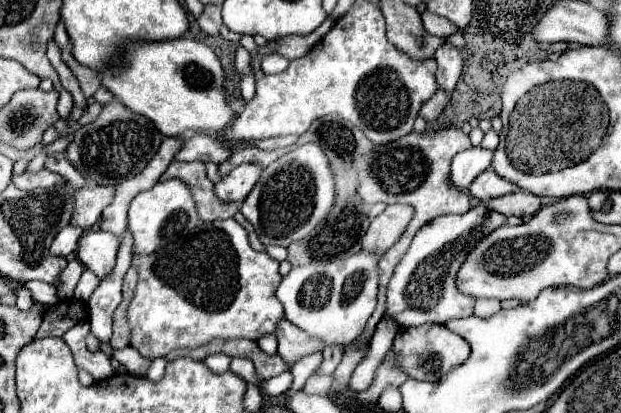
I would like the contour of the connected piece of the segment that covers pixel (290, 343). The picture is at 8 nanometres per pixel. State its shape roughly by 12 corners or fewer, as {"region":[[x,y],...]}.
{"region":[[289,320],[277,328],[279,356],[289,366],[321,352],[325,342],[311,338]]}

